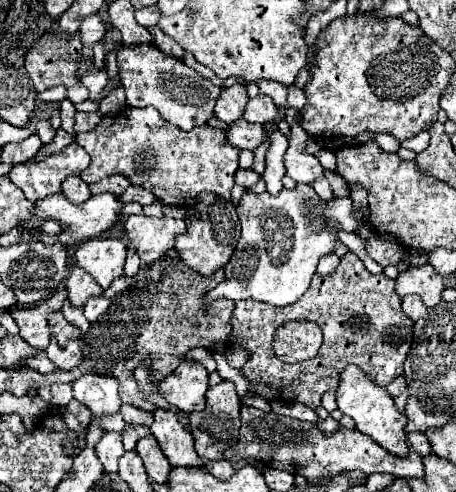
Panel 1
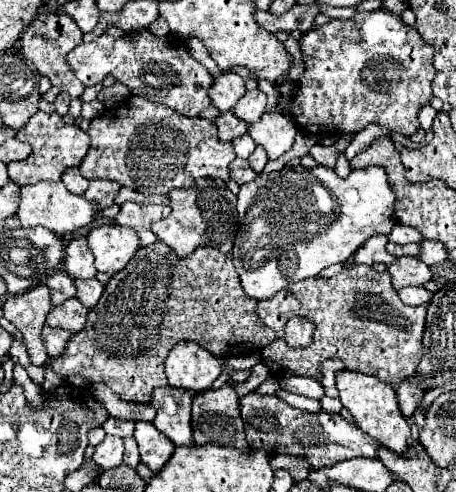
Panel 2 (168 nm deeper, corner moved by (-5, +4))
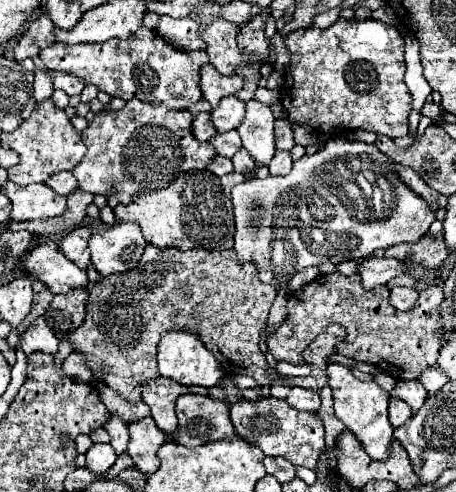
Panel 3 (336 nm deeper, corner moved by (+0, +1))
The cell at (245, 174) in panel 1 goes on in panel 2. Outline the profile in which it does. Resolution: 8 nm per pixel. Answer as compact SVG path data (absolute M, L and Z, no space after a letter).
M235 158L235 160L229 164L229 176L231 176L231 180L235 180L237 184L243 184L243 182L251 182L257 174L249 170L249 164L247 164L243 158Z

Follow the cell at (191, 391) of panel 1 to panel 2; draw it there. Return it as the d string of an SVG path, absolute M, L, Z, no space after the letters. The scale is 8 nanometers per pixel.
M185 340L171 348L165 360L169 386L207 390L221 374L221 362L215 354L201 348L197 342Z

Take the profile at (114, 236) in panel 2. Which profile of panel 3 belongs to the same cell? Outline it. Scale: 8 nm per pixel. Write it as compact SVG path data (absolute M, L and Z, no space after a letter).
M116 223L114 227L96 231L88 241L92 265L102 277L132 269L146 245L148 243L136 223Z

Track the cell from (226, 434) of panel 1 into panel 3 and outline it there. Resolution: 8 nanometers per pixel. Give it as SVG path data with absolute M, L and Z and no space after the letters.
M180 395L176 399L178 433L174 441L186 447L226 439L234 435L230 423L230 405L208 395Z

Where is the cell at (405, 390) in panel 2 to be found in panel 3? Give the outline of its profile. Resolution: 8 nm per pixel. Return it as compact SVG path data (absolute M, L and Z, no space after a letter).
M390 397L390 407L388 407L388 415L390 415L390 423L394 427L400 427L402 423L406 423L412 417L412 411L408 407L406 401L398 399L398 397Z

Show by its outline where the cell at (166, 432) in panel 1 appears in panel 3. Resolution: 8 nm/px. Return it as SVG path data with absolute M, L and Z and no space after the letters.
M162 377L148 381L142 387L142 401L152 409L152 419L156 421L158 429L164 431L168 437L172 437L178 429L174 401L178 395L186 393L190 393L188 387L178 385L170 379L162 379Z

